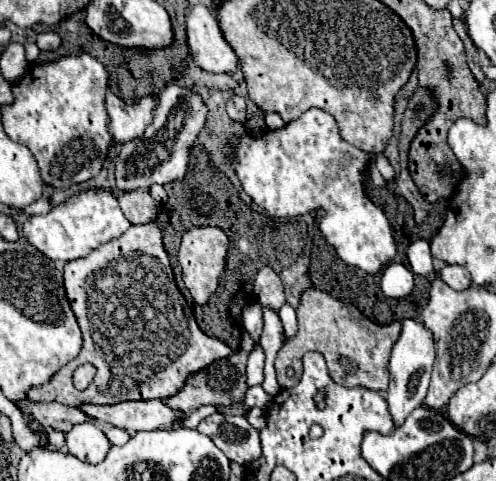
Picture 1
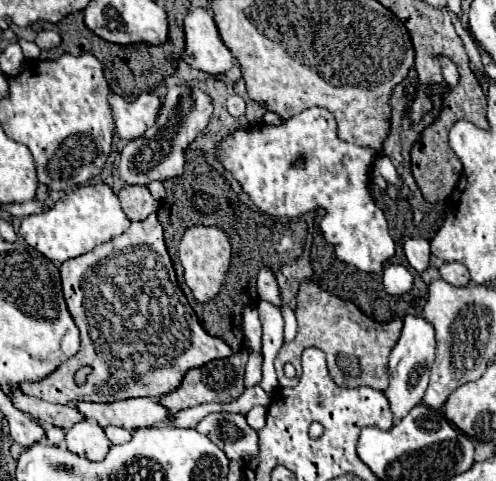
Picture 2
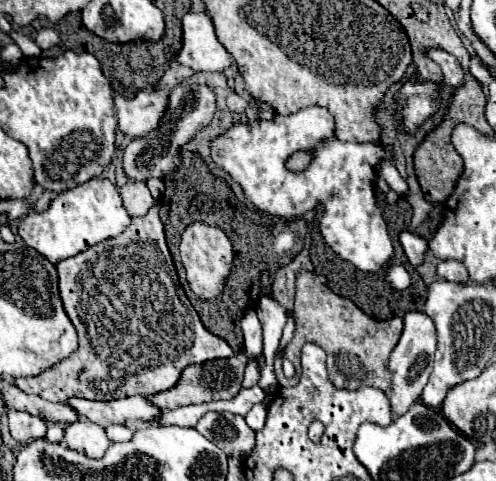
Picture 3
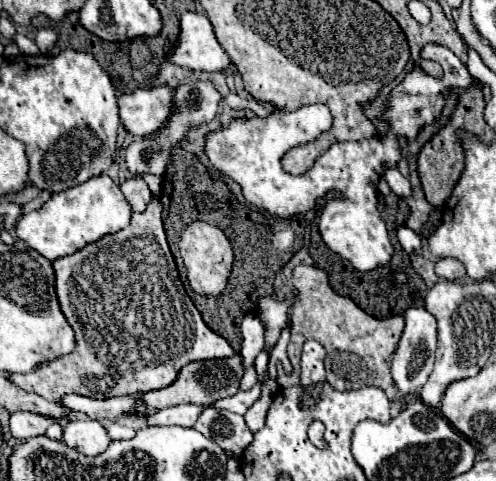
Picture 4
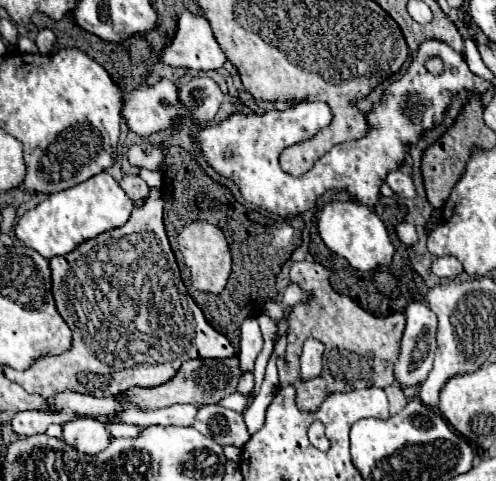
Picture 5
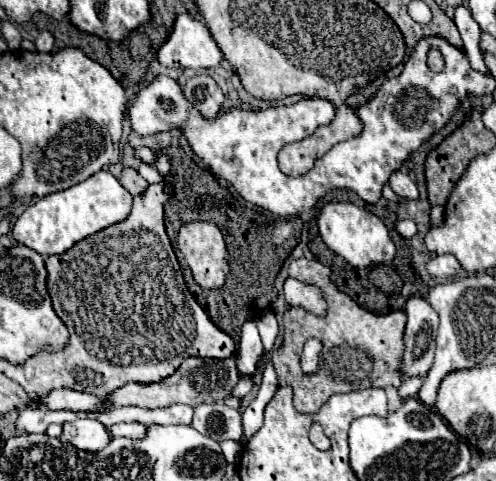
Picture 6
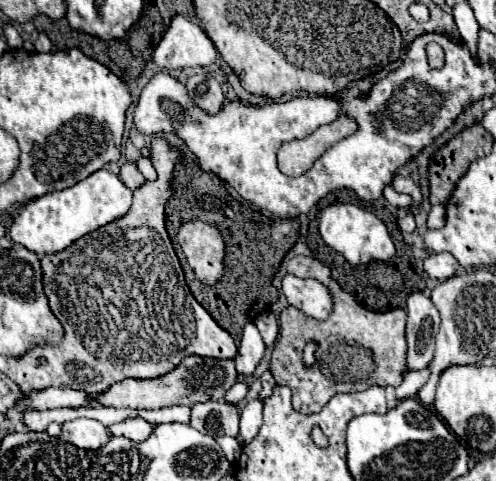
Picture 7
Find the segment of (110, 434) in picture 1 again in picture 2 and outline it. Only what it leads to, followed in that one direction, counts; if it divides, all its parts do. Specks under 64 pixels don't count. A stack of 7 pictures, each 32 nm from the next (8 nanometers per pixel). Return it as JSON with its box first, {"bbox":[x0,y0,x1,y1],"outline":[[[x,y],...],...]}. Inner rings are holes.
{"bbox":[106,426,132,444],"outline":[[[108,426],[106,436],[110,438],[112,444],[124,444],[124,442],[128,442],[132,438],[132,432],[126,430],[126,428],[120,428],[120,426]]]}

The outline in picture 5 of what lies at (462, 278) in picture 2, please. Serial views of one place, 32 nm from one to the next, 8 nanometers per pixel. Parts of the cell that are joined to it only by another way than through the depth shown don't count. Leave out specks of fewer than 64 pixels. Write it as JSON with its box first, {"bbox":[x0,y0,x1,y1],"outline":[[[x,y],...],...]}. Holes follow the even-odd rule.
{"bbox":[430,256,462,278],"outline":[[[440,256],[440,258],[434,258],[432,266],[430,266],[432,274],[436,274],[438,278],[456,278],[458,274],[462,274],[462,264],[454,258],[454,256]]]}

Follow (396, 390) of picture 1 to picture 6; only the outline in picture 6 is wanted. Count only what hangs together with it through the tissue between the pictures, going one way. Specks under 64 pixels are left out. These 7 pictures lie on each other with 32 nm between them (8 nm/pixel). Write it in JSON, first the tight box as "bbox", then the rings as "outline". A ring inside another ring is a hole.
{"bbox":[402,296,438,376],"outline":[[[412,296],[406,304],[406,352],[402,360],[402,376],[426,374],[434,360],[434,336],[438,328],[438,312],[424,296]]]}

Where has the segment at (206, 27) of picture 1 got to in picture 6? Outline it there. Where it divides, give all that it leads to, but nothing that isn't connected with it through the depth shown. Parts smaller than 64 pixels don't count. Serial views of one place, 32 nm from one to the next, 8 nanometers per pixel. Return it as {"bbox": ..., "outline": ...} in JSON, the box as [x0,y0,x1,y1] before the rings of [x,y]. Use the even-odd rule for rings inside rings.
{"bbox":[156,14,222,68],"outline":[[[180,14],[156,60],[166,68],[212,68],[222,62],[222,52],[202,20]]]}

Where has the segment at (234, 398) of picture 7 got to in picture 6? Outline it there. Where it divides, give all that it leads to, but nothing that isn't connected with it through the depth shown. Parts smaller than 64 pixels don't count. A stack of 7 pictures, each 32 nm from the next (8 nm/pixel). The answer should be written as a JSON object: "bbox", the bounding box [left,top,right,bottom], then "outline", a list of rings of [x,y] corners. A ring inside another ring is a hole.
{"bbox":[230,376,252,400],"outline":[[[244,376],[244,378],[234,386],[234,390],[230,392],[230,396],[232,396],[232,398],[240,398],[240,400],[242,400],[250,390],[252,390],[252,380],[250,380],[248,376]]]}

